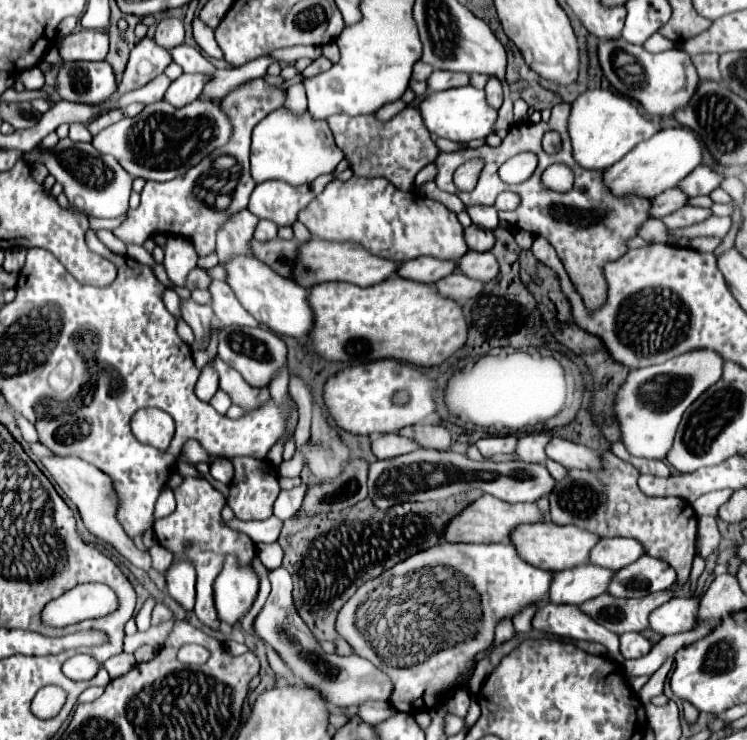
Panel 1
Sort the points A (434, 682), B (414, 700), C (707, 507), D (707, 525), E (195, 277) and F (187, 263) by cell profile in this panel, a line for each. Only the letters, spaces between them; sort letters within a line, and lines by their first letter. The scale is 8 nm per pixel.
A B
C
D
E
F

